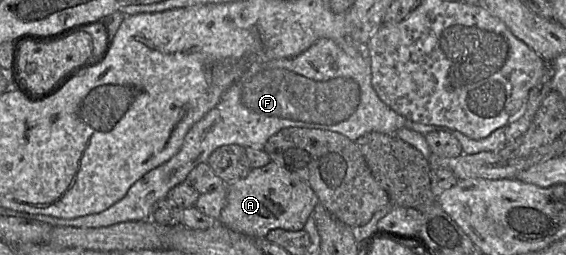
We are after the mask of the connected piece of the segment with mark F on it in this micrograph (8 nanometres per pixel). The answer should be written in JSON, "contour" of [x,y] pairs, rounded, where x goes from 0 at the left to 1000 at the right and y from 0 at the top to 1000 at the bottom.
{"contour":[[[564,153],[558,161],[551,180],[548,180],[542,196],[528,212],[527,220],[521,220],[518,227],[509,227],[509,231],[489,231],[489,235],[477,235],[472,243],[461,243],[461,247],[452,247],[445,259],[442,259],[403,349],[398,357],[398,365],[392,373],[389,396],[385,408],[373,427],[353,475],[345,482],[339,502],[332,514],[332,522],[327,533],[325,557],[318,588],[309,604],[300,627],[292,635],[290,643],[269,663],[261,678],[258,678],[253,694],[249,694],[246,706],[242,706],[226,745],[223,765],[200,800],[196,812],[187,820],[182,831],[171,835],[171,839],[161,839],[154,847],[145,847],[131,859],[108,859],[108,855],[99,855],[92,847],[83,847],[83,843],[71,843],[64,839],[64,851],[58,851],[58,867],[71,867],[83,875],[90,882],[94,894],[97,890],[131,890],[131,894],[180,894],[180,890],[193,890],[198,882],[205,882],[210,875],[219,875],[219,871],[240,871],[240,867],[256,867],[256,863],[267,863],[267,827],[269,812],[276,792],[281,784],[292,780],[297,753],[309,733],[311,725],[323,718],[332,682],[353,639],[364,639],[369,612],[387,576],[396,573],[396,569],[405,569],[405,565],[419,565],[426,569],[429,576],[443,576],[452,588],[466,588],[468,565],[473,553],[473,545],[486,529],[489,518],[502,502],[511,502],[511,498],[530,498],[530,502],[549,502],[549,506],[569,506],[569,510],[583,510],[588,518],[595,518],[604,525],[606,533],[617,541],[622,553],[629,553],[633,541],[641,533],[643,525],[648,525],[652,518],[666,514],[677,525],[684,529],[698,529],[700,518],[708,506],[708,502],[721,502],[726,510],[731,510],[735,518],[740,518],[746,525],[749,537],[754,522],[758,518],[769,518],[769,514],[784,514],[790,518],[797,529],[800,529],[814,565],[818,604],[843,604],[848,596],[871,596],[871,592],[880,592],[885,584],[892,565],[894,565],[894,537],[892,537],[892,498],[882,502],[875,510],[871,522],[867,522],[862,537],[848,545],[848,549],[837,549],[834,541],[825,537],[818,522],[786,498],[786,494],[769,494],[769,490],[753,490],[739,478],[730,478],[701,439],[698,439],[694,427],[691,427],[684,408],[680,408],[666,373],[664,357],[661,353],[657,337],[657,286],[655,286],[655,255],[654,239],[647,216],[647,204],[641,192],[641,204],[645,212],[634,212],[633,220],[618,220],[615,216],[592,161],[583,157],[583,153]]]}

